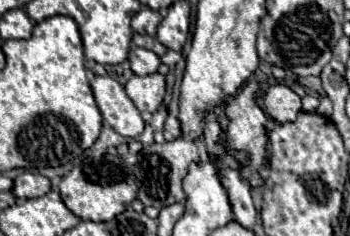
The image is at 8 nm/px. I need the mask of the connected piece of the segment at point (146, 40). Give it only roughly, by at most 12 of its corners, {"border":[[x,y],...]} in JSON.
{"border":[[133,35],[137,47],[149,49],[159,57],[167,51],[167,47],[151,35]]}

